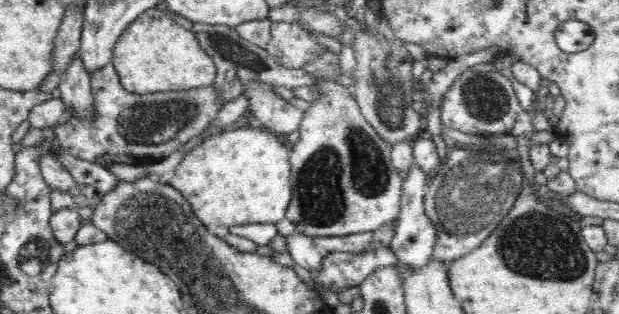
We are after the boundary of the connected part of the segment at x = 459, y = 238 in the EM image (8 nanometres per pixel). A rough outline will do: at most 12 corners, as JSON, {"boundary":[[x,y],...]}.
{"boundary":[[450,146],[425,211],[446,263],[496,230],[523,191],[520,161]]}

